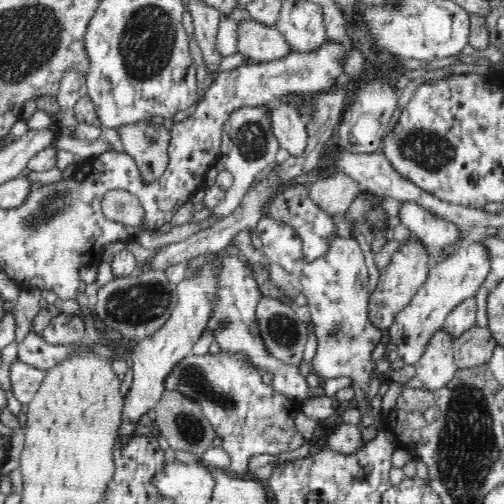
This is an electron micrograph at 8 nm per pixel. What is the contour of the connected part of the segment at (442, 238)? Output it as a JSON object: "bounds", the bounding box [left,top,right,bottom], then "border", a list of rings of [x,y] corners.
{"bounds":[398,202,460,251],"border":[[[402,202],[398,214],[400,222],[431,250],[440,251],[460,238],[458,226],[418,203]]]}

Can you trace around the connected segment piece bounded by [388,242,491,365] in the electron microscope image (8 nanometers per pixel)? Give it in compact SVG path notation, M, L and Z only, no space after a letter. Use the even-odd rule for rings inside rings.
M472 242L460 247L439 263L431 263L424 284L416 291L411 301L394 318L388 328L390 341L396 344L404 364L413 365L424 354L430 337L440 329L446 317L467 298L474 297L491 270L490 253L482 242Z

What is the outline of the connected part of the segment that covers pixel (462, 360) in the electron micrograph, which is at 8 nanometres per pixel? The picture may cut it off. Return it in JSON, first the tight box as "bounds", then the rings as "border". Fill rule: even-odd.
{"bounds":[453,325,496,369],"border":[[[474,325],[453,340],[454,360],[459,369],[487,364],[496,348],[496,339],[489,327]]]}

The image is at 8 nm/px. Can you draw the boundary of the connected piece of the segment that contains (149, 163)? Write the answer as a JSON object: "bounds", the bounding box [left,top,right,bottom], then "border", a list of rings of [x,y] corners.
{"bounds":[117,119,170,182],"border":[[[144,119],[117,127],[119,148],[136,161],[144,182],[162,176],[169,163],[170,131],[162,124]]]}

